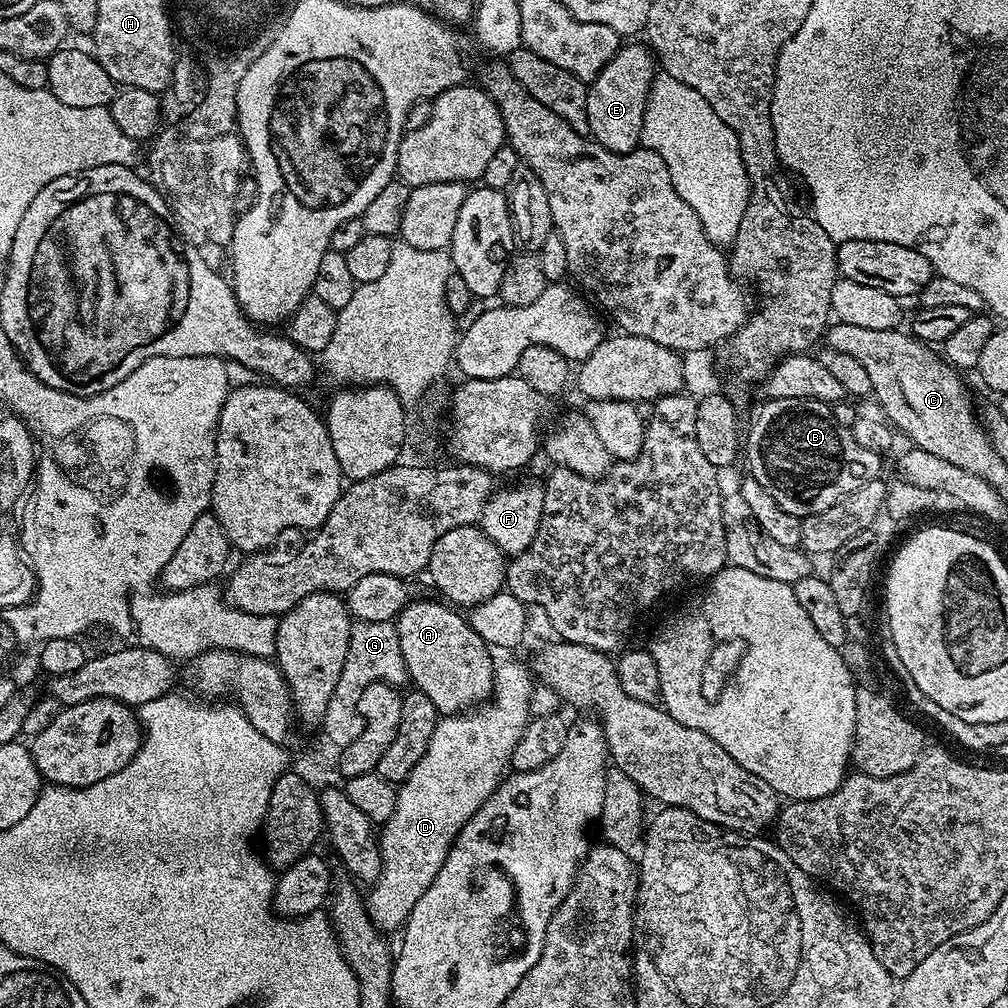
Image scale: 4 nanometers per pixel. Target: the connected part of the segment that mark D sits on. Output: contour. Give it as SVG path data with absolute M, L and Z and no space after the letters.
M508 660L505 664L497 663L490 693L492 704L484 702L471 710L445 715L437 723L426 752L422 754L422 758L418 758L414 770L410 770L404 783L399 785L394 814L390 814L390 818L378 832L382 862L380 872L371 881L369 888L372 889L366 892L366 905L369 917L381 933L389 934L395 928L396 931L403 929L408 915L414 910L414 902L418 902L418 898L426 894L430 882L434 882L438 870L442 870L442 862L446 862L452 843L458 838L468 819L488 801L490 794L500 785L509 767L514 746L529 722L528 707L533 687L534 676L529 665L527 668L516 660Z

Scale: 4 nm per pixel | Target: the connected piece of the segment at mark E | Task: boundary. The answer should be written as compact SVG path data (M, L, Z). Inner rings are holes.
M628 42L606 62L606 66L588 84L586 118L591 139L606 150L627 154L641 147L642 126L652 81L658 72L654 53L647 43Z

